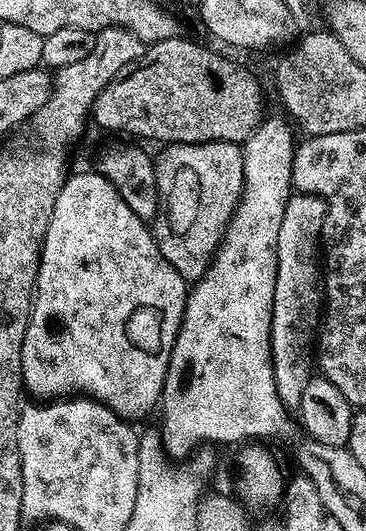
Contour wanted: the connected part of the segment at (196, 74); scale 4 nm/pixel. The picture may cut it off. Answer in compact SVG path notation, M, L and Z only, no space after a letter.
M178 34L166 40L160 40L148 45L145 53L139 58L135 58L135 62L123 66L123 70L119 70L119 74L115 74L115 78L111 78L111 82L107 82L107 86L101 91L99 98L95 98L91 113L92 123L95 122L103 128L119 128L123 132L130 132L133 136L146 136L149 140L161 140L160 143L162 145L202 144L203 142L211 142L212 140L222 140L223 142L244 145L248 141L249 136L260 129L263 124L261 122L261 115L265 112L265 96L261 93L260 82L243 65L236 64L235 61L228 60L225 56L213 56L209 49L203 48L191 40L184 40L183 36Z

